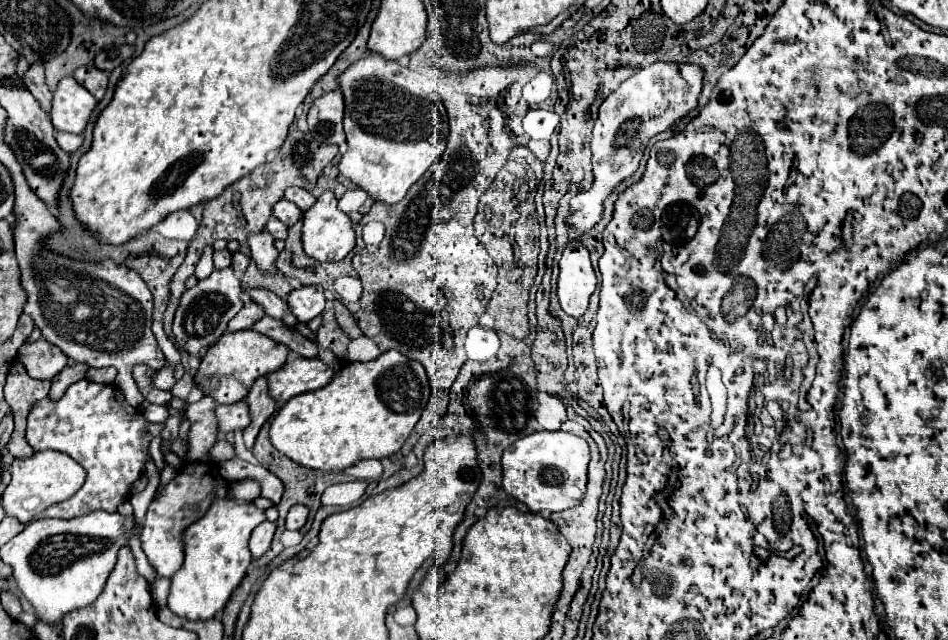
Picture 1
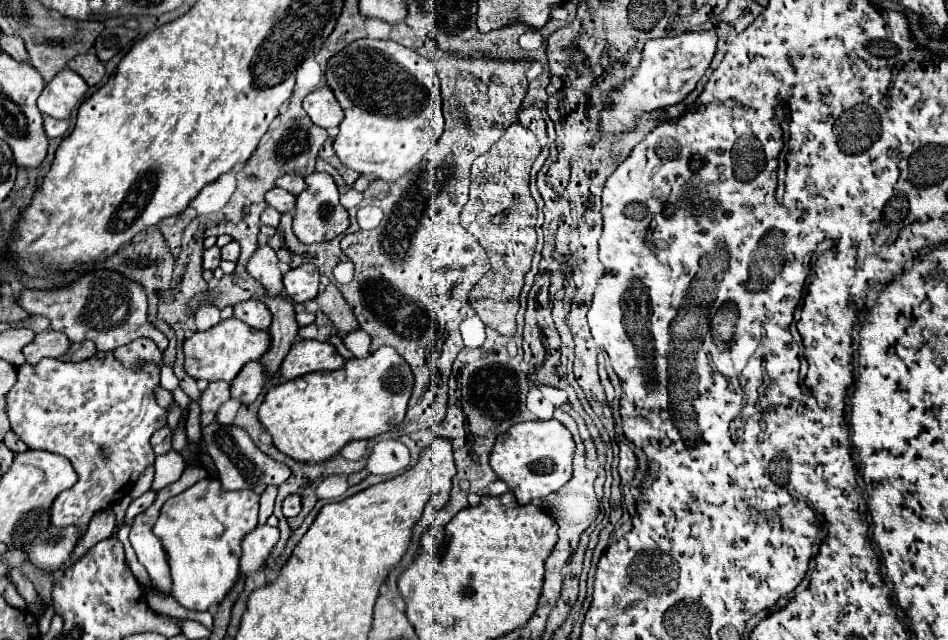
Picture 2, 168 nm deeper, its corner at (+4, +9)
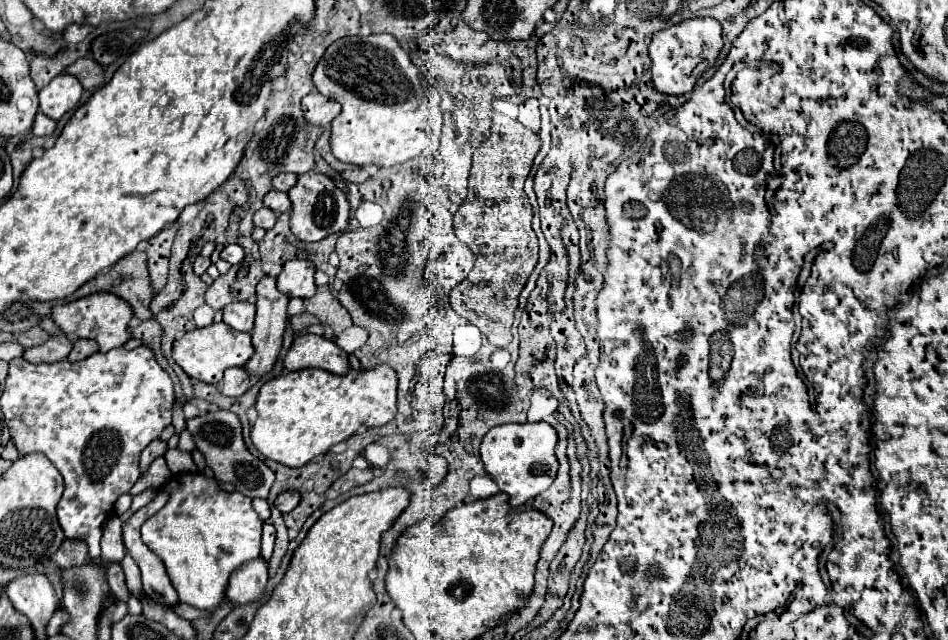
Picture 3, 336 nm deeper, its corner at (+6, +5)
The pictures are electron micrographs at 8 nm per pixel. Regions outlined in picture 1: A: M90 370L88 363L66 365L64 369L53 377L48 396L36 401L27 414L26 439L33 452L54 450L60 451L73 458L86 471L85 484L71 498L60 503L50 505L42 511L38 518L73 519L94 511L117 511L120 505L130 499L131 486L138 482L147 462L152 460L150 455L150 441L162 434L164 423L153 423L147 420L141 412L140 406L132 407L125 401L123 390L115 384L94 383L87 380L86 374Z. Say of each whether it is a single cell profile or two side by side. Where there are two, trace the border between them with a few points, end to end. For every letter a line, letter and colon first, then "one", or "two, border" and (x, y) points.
A: two, border (85, 378), (73, 382), (57, 399), (47, 396)

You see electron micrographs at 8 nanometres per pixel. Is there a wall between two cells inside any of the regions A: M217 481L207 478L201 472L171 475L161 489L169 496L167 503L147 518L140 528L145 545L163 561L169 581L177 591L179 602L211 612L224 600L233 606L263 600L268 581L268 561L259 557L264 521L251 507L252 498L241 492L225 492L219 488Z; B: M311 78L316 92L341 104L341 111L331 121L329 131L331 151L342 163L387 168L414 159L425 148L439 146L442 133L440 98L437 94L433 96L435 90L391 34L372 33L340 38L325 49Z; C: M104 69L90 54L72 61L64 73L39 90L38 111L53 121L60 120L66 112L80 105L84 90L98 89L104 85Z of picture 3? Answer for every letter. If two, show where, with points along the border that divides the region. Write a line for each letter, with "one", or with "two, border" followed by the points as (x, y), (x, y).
A: two, border (258, 557), (246, 561), (228, 579), (224, 590), (225, 599)
B: one
C: two, border (64, 73), (67, 72), (73, 75), (84, 89)

